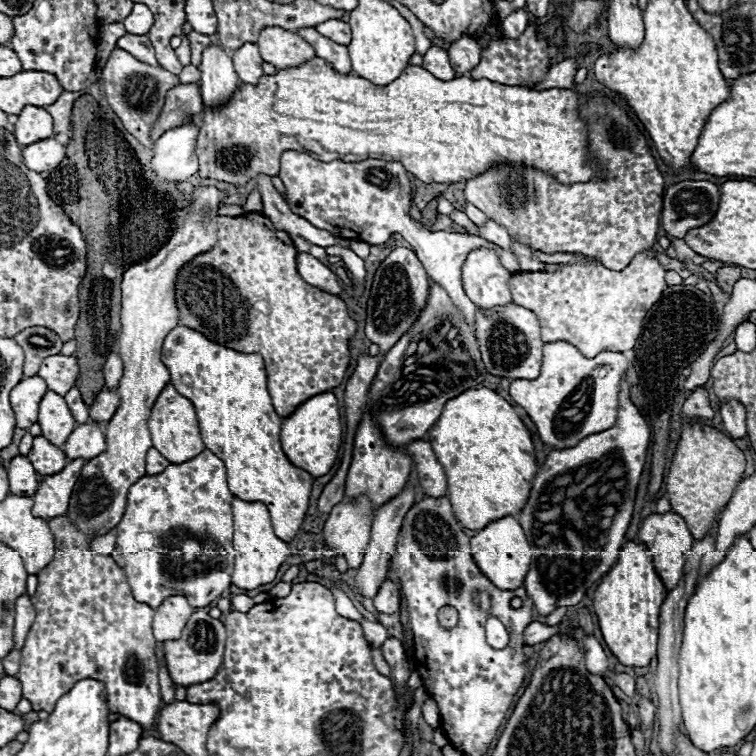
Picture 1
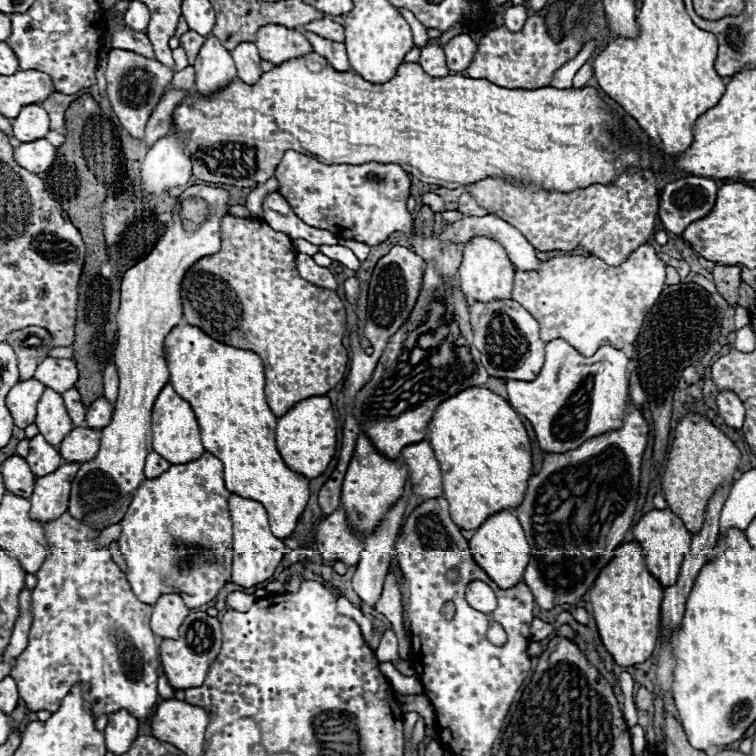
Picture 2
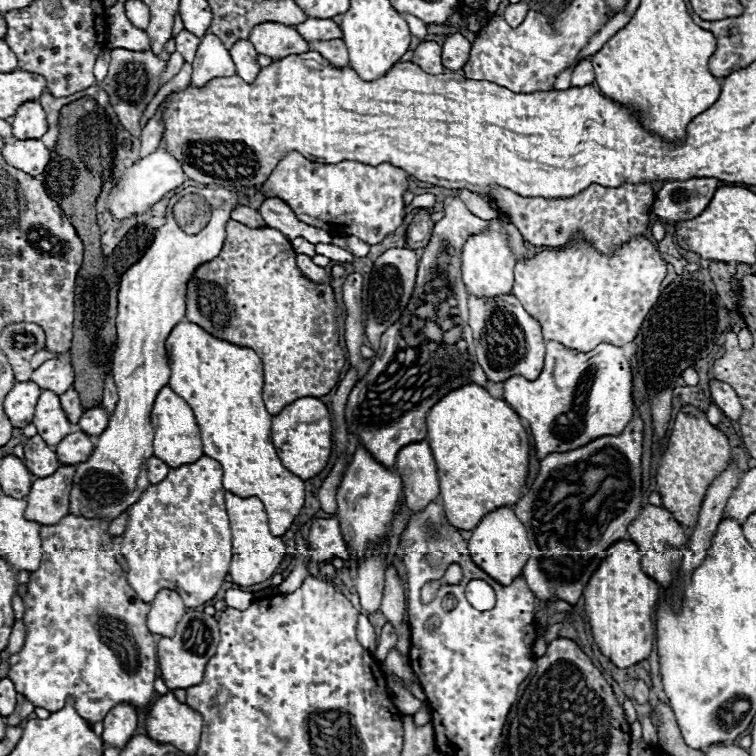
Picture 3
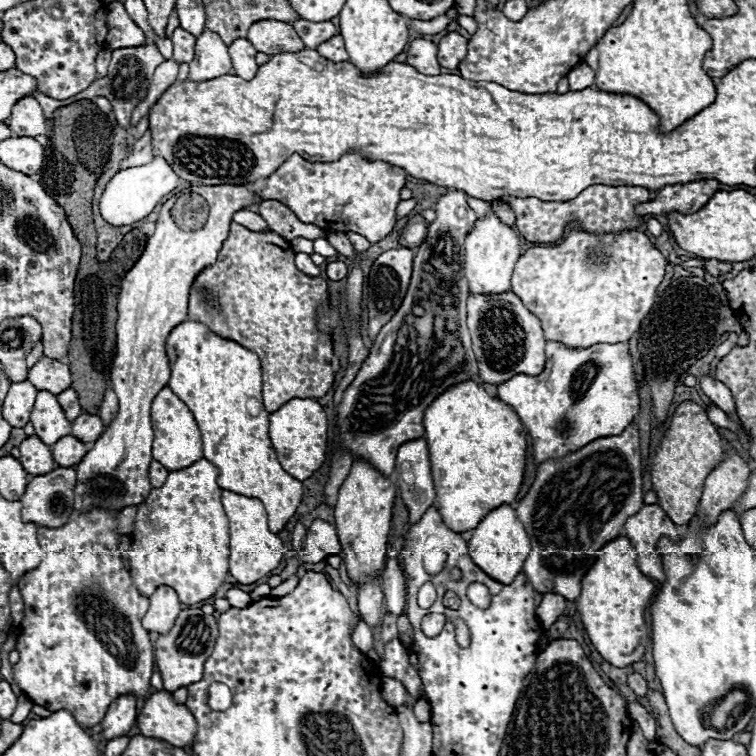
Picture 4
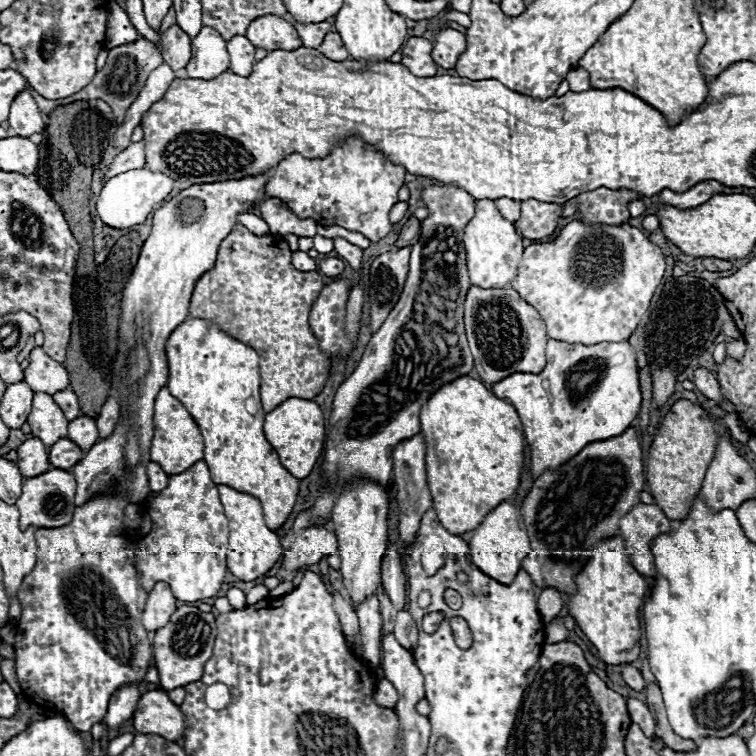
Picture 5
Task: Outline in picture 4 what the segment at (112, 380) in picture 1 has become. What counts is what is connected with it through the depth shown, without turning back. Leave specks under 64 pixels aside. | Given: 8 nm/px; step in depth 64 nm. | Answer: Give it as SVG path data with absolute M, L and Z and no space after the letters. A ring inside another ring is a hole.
M108 386L108 388L106 388L104 402L102 402L100 410L98 410L98 414L100 414L102 422L104 422L104 426L108 426L108 424L110 424L110 420L116 416L116 412L118 412L118 398L116 398L114 390Z

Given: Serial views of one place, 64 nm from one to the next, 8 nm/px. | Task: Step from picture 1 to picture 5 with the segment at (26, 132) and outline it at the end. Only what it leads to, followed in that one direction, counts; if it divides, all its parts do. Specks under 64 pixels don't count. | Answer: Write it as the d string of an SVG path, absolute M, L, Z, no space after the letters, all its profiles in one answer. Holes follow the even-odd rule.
M24 90L16 96L16 100L10 106L8 124L16 136L32 136L32 134L42 134L46 130L38 104L30 96L30 92Z

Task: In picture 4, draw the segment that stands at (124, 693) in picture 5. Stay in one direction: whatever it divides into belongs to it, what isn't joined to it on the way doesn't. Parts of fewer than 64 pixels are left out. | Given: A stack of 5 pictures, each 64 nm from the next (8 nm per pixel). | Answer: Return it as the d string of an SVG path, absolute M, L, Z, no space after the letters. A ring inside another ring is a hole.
M120 696L118 700L114 700L114 704L108 708L102 720L102 736L106 740L122 738L130 732L134 724L136 724L136 698Z

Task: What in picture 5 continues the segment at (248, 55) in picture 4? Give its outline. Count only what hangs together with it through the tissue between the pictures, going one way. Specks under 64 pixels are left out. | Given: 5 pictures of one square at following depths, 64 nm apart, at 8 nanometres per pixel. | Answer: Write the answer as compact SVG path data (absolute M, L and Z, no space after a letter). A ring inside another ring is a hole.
M234 36L228 42L228 54L230 54L230 70L238 76L248 78L252 74L252 66L254 66L254 52L256 48L250 44L250 40L246 40L246 36Z

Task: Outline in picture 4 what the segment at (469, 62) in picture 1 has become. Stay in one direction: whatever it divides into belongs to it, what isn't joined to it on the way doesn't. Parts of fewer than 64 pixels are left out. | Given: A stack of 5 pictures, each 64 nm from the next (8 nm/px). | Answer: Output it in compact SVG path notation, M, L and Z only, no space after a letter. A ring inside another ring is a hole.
M458 32L446 34L438 44L438 62L448 70L456 70L458 64L466 58L468 40Z

